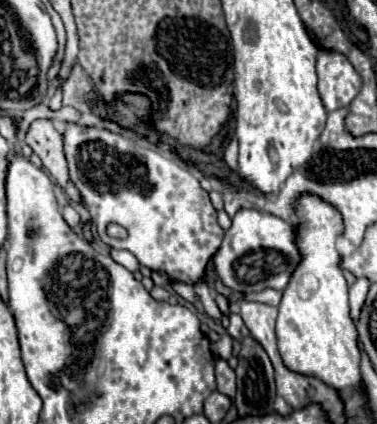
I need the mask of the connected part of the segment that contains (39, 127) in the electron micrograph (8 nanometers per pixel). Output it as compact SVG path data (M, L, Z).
M35 120L27 132L25 142L41 158L43 166L51 172L51 176L57 180L61 190L71 198L71 202L83 204L77 186L73 186L73 180L69 178L67 160L63 154L63 136L53 126L53 122L51 120Z

